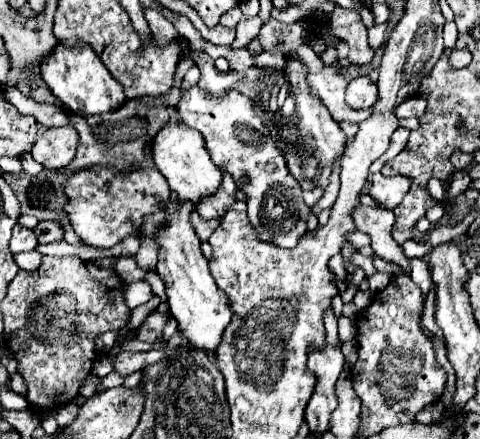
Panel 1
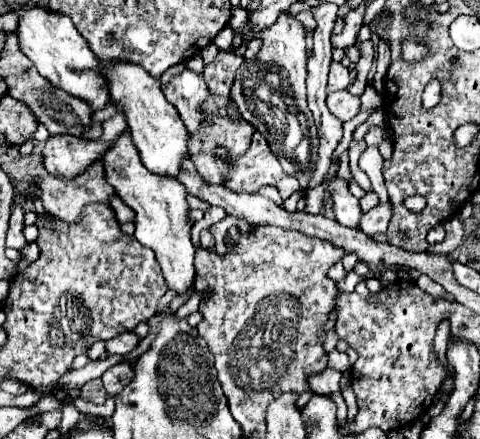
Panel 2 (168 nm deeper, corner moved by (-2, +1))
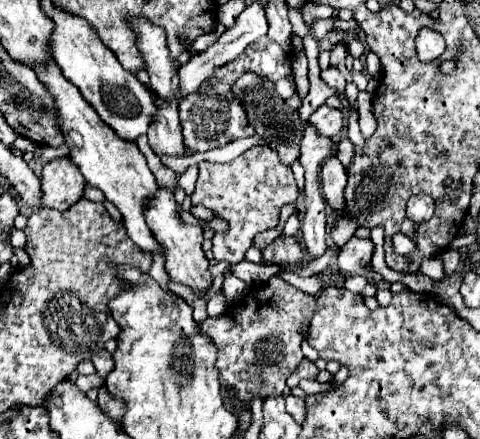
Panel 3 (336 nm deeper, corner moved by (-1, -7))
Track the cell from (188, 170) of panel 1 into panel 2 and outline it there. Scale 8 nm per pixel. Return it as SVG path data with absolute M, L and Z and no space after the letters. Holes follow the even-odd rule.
M112 62L110 66L98 64L98 68L102 68L102 78L108 80L110 104L124 114L128 130L132 130L132 142L138 148L142 164L154 174L176 176L180 162L188 154L188 130L178 118L176 108L166 102L160 80L130 62Z

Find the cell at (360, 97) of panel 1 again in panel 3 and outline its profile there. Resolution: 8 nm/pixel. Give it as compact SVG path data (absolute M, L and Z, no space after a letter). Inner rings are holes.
M327 104L319 106L311 118L313 124L317 124L317 130L323 134L323 136L337 136L341 130L343 130L343 112L339 108L329 108Z

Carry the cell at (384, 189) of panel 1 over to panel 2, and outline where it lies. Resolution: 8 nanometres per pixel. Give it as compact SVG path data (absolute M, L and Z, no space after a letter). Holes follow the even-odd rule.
M378 204L374 210L366 212L358 224L358 230L364 232L366 236L376 236L376 234L384 234L388 228L392 216L392 204Z

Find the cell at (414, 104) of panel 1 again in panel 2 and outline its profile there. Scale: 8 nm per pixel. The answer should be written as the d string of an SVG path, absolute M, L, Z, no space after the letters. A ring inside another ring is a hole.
M330 62L330 74L328 74L328 94L346 90L350 84L348 68L342 62Z

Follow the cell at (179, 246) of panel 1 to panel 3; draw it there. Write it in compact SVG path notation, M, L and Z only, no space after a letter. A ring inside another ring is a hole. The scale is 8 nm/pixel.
M49 64L49 68L35 68L35 72L37 76L41 76L43 84L47 84L49 92L53 92L57 100L57 110L61 112L61 130L65 136L65 145L70 149L69 157L79 166L87 184L99 188L105 198L119 208L129 238L143 252L165 256L163 246L155 240L151 228L145 222L145 208L157 194L159 186L137 144L129 144L129 140L121 140L119 136L115 136L115 132L103 124L101 116L97 116L93 106L83 100L81 92L69 80L65 80L57 64Z

